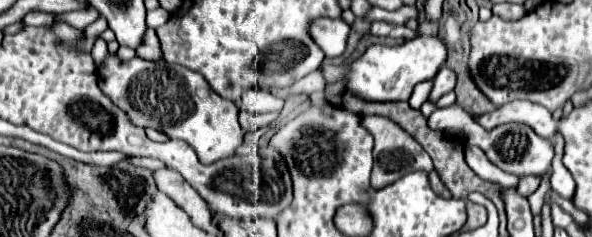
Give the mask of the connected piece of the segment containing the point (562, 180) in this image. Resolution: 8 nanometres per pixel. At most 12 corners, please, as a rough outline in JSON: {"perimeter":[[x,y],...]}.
{"perimeter":[[561,152],[551,164],[551,188],[573,200],[575,182],[561,162]]}

